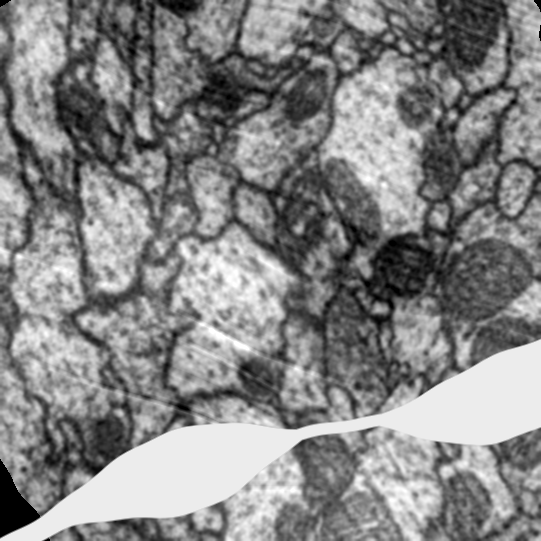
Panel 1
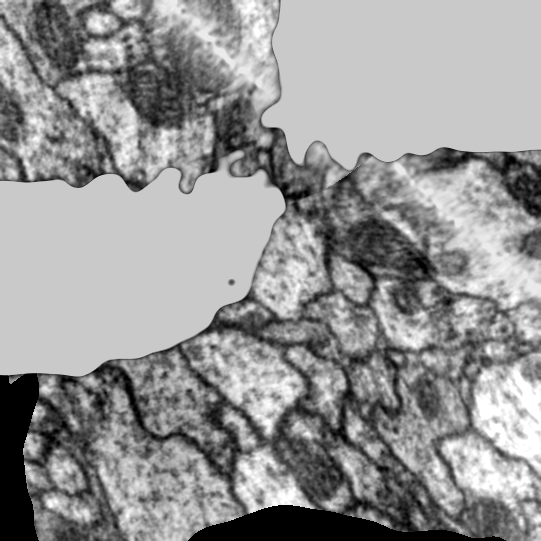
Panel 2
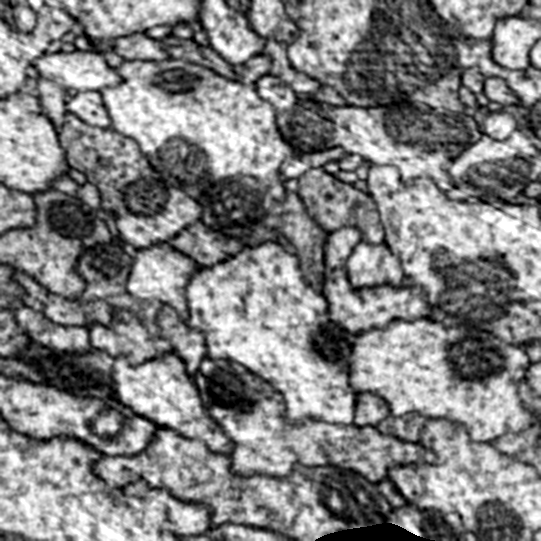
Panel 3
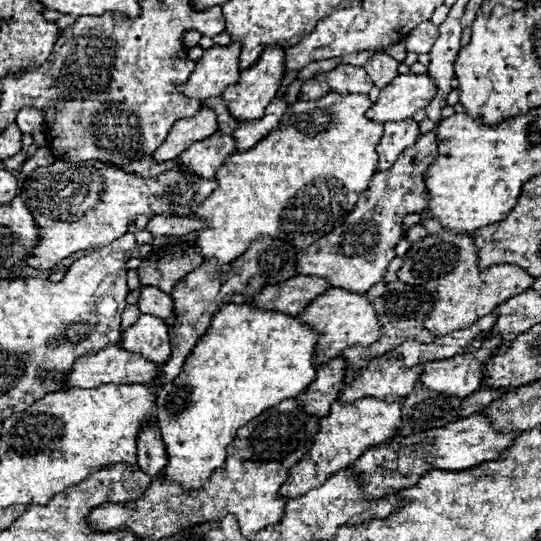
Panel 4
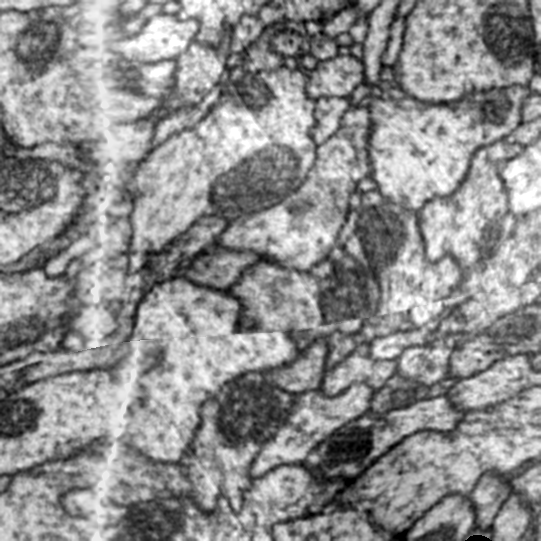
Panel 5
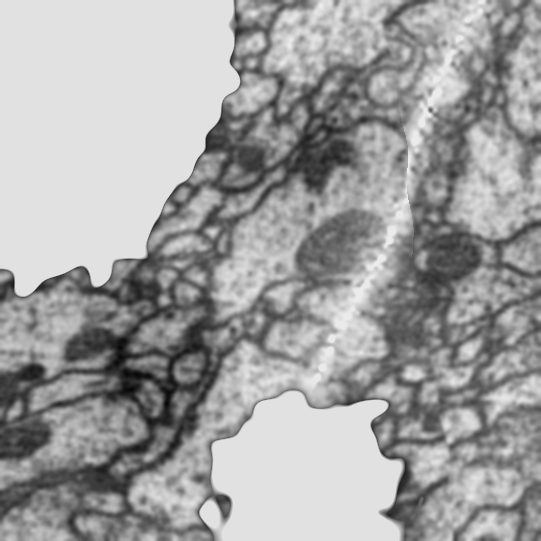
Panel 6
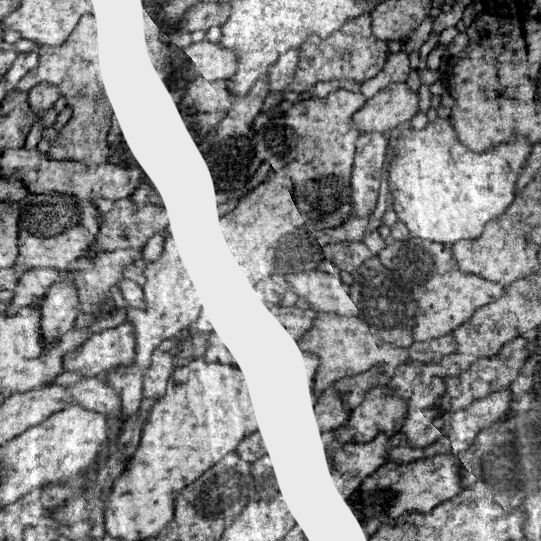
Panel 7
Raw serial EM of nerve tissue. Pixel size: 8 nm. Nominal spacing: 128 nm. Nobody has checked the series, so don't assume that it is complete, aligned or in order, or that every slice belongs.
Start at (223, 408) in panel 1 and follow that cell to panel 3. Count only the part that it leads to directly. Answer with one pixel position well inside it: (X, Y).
(442, 374)

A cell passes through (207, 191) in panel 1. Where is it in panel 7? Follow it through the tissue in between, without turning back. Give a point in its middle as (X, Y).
(347, 345)

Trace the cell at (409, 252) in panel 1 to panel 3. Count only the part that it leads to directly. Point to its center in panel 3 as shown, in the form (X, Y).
(415, 139)

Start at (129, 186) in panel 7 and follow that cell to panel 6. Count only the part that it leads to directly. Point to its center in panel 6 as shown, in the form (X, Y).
(204, 167)

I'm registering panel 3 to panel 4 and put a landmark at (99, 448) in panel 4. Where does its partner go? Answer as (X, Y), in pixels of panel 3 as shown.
(427, 390)

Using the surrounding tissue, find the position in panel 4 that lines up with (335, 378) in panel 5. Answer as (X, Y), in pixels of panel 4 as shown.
(341, 399)

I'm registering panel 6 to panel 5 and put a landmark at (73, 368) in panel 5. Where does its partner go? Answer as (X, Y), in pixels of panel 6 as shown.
(105, 390)

